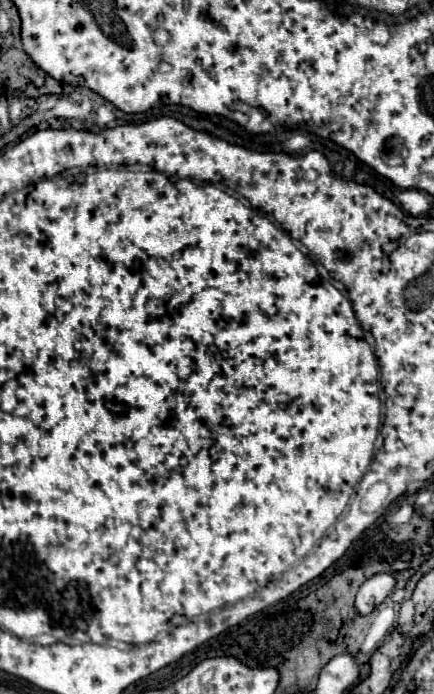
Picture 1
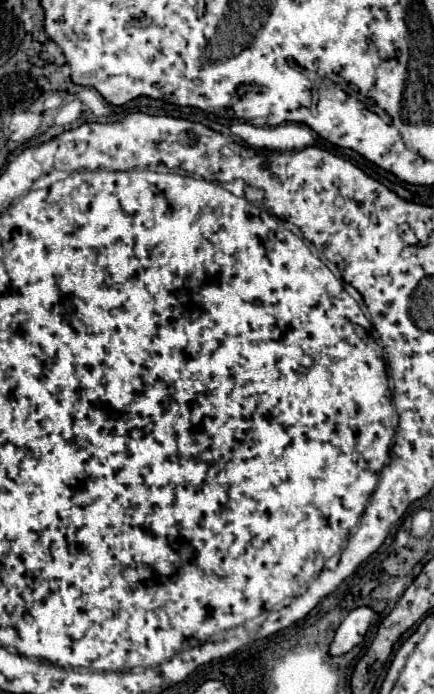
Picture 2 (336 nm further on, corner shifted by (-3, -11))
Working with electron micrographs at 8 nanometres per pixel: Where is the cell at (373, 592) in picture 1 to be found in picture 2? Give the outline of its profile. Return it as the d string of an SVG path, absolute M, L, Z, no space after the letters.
M360 606L356 610L352 610L344 618L344 622L338 626L334 642L330 646L330 654L334 654L334 656L346 654L356 644L360 644L364 640L364 634L368 632L372 618L374 618L374 610L370 606Z

